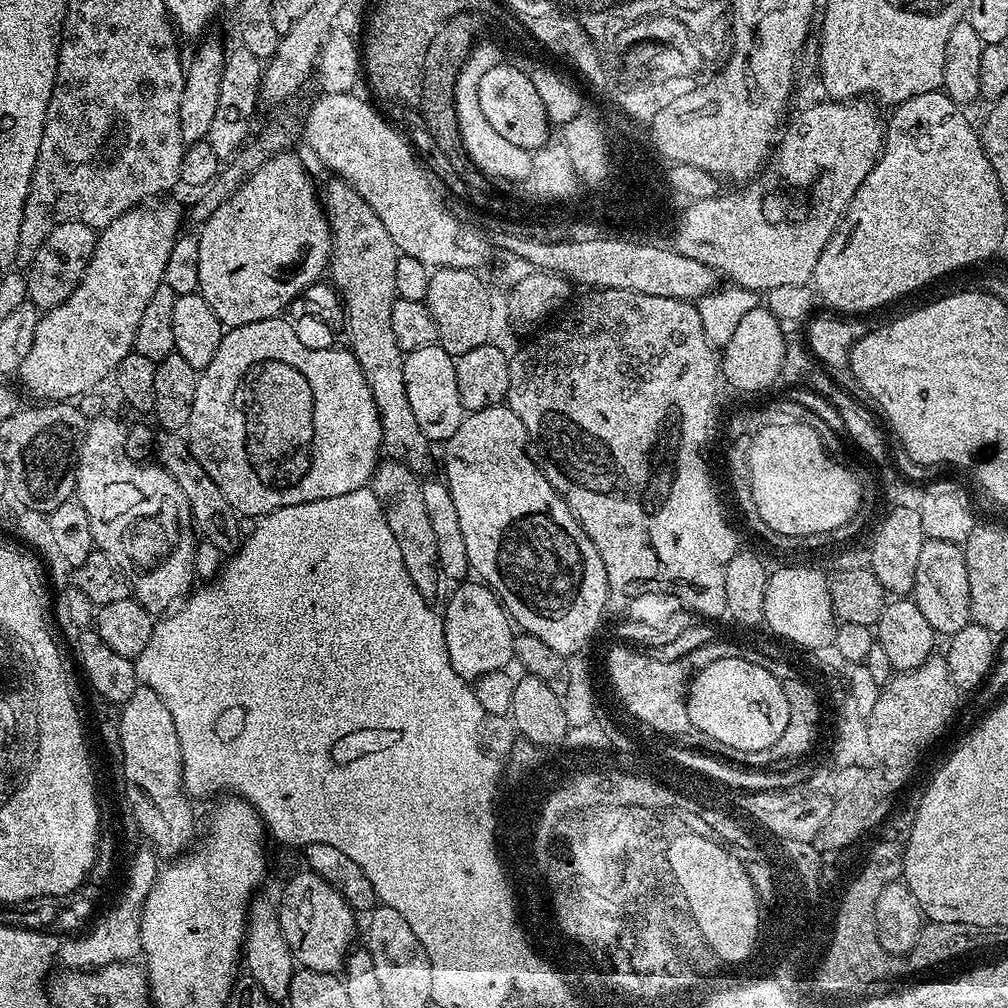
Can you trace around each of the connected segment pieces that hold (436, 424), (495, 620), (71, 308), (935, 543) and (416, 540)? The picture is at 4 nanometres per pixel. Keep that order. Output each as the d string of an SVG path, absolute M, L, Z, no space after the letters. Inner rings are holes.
M439 343L416 348L404 357L404 381L406 398L410 398L410 410L414 410L414 418L418 418L418 426L422 426L422 434L426 434L429 441L446 442L454 434L454 430L458 430L466 415L458 398L458 378L454 357Z
M483 582L455 585L448 605L442 608L446 650L450 654L450 666L463 680L475 682L487 672L499 672L512 664L514 629L513 621L500 603L500 597Z
M156 202L151 206L137 206L131 208L126 214L122 214L118 218L114 218L114 222L110 222L102 229L99 229L96 237L96 245L94 246L94 254L90 258L90 262L86 266L86 270L82 274L82 278L78 282L76 289L70 294L64 302L56 308L49 308L40 316L41 326L37 332L36 345L31 347L30 352L26 354L25 360L22 362L18 371L18 378L24 383L24 388L32 396L37 396L40 402L68 402L73 398L77 398L84 393L93 391L104 379L111 377L116 371L116 367L122 362L122 358L126 358L129 352L133 351L136 342L136 332L145 323L144 315L148 312L148 307L152 304L152 299L156 296L156 291L161 291L164 283L164 271L166 270L166 258L170 258L170 250L174 250L174 242L177 236L181 235L180 228L180 208L176 204L160 204L164 202Z
M925 539L922 554L918 554L918 570L914 574L914 586L910 593L922 610L933 633L950 638L972 619L970 610L970 578L966 574L964 549L954 542Z
M392 458L385 459L385 461L381 461L377 465L370 481L370 487L383 507L386 522L389 523L390 530L393 531L410 580L414 582L414 586L417 586L419 593L425 599L433 599L432 596L438 590L440 571L436 537L434 537L434 531L425 509L423 483L417 473L413 472L403 461ZM406 502L409 504L408 512L406 512Z

